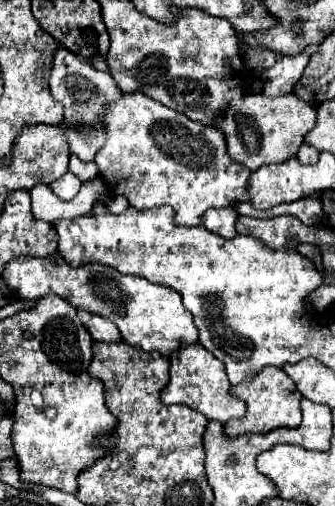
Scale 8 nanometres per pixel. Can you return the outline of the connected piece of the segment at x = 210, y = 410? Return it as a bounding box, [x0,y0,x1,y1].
[161,344,247,424]

